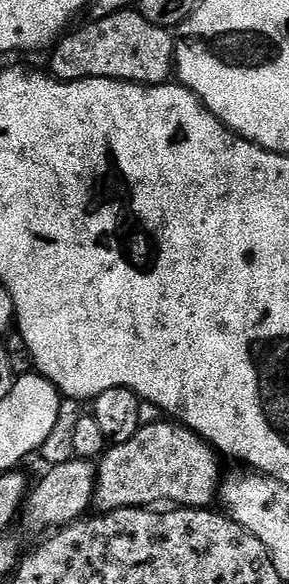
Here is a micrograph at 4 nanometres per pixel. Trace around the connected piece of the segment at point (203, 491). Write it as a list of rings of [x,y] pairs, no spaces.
[[[174,420],[147,422],[124,444],[113,444],[110,451],[97,463],[98,483],[94,493],[94,506],[99,511],[119,510],[120,508],[154,508],[159,504],[173,504],[178,508],[210,508],[215,505],[224,482],[220,455],[209,442],[195,430],[189,430]]]

